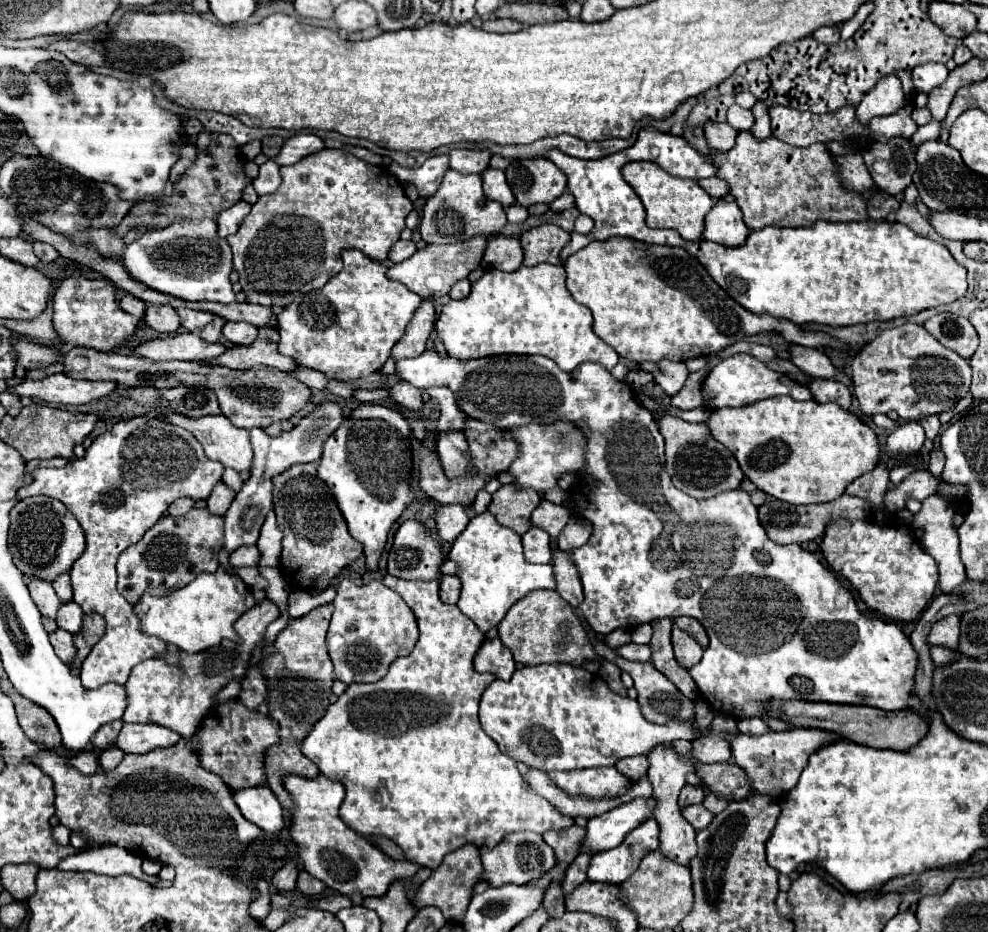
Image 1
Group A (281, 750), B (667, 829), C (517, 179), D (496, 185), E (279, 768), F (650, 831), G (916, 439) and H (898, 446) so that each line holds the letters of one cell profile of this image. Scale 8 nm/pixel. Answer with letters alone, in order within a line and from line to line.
A E
B
C
D
F
G H

